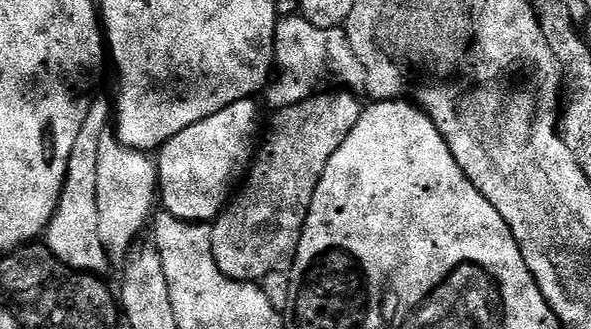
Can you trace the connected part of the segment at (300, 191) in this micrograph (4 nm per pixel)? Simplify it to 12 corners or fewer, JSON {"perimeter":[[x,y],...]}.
{"perimeter":[[363,106],[276,109],[210,227],[217,268],[290,271],[325,164]]}

